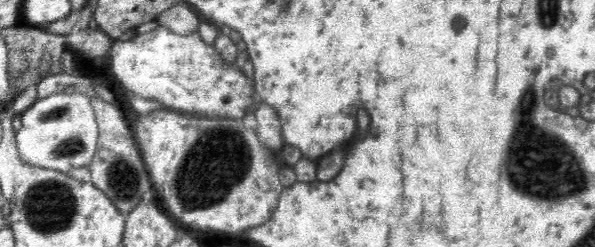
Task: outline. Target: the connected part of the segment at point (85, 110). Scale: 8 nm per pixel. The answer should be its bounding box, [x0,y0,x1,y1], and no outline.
[16,92,99,173]

